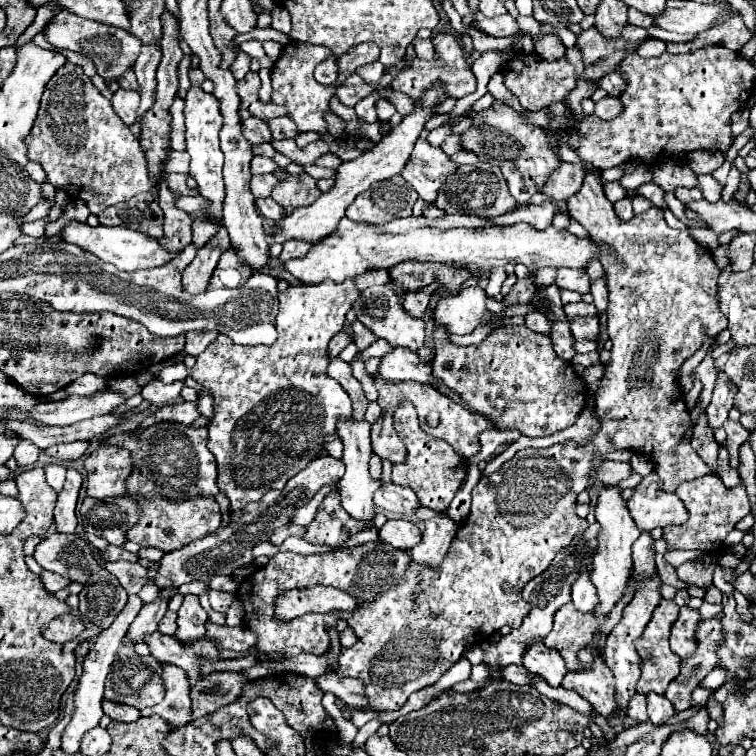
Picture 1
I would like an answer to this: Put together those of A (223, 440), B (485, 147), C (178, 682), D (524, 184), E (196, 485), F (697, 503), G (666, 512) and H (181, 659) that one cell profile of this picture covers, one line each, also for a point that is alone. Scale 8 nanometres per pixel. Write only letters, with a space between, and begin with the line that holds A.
A
B D
C
E
F
G
H

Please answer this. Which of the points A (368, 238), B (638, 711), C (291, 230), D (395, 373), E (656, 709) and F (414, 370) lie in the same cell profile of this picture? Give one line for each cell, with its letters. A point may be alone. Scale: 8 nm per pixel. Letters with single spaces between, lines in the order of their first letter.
A
B
C
D F
E

